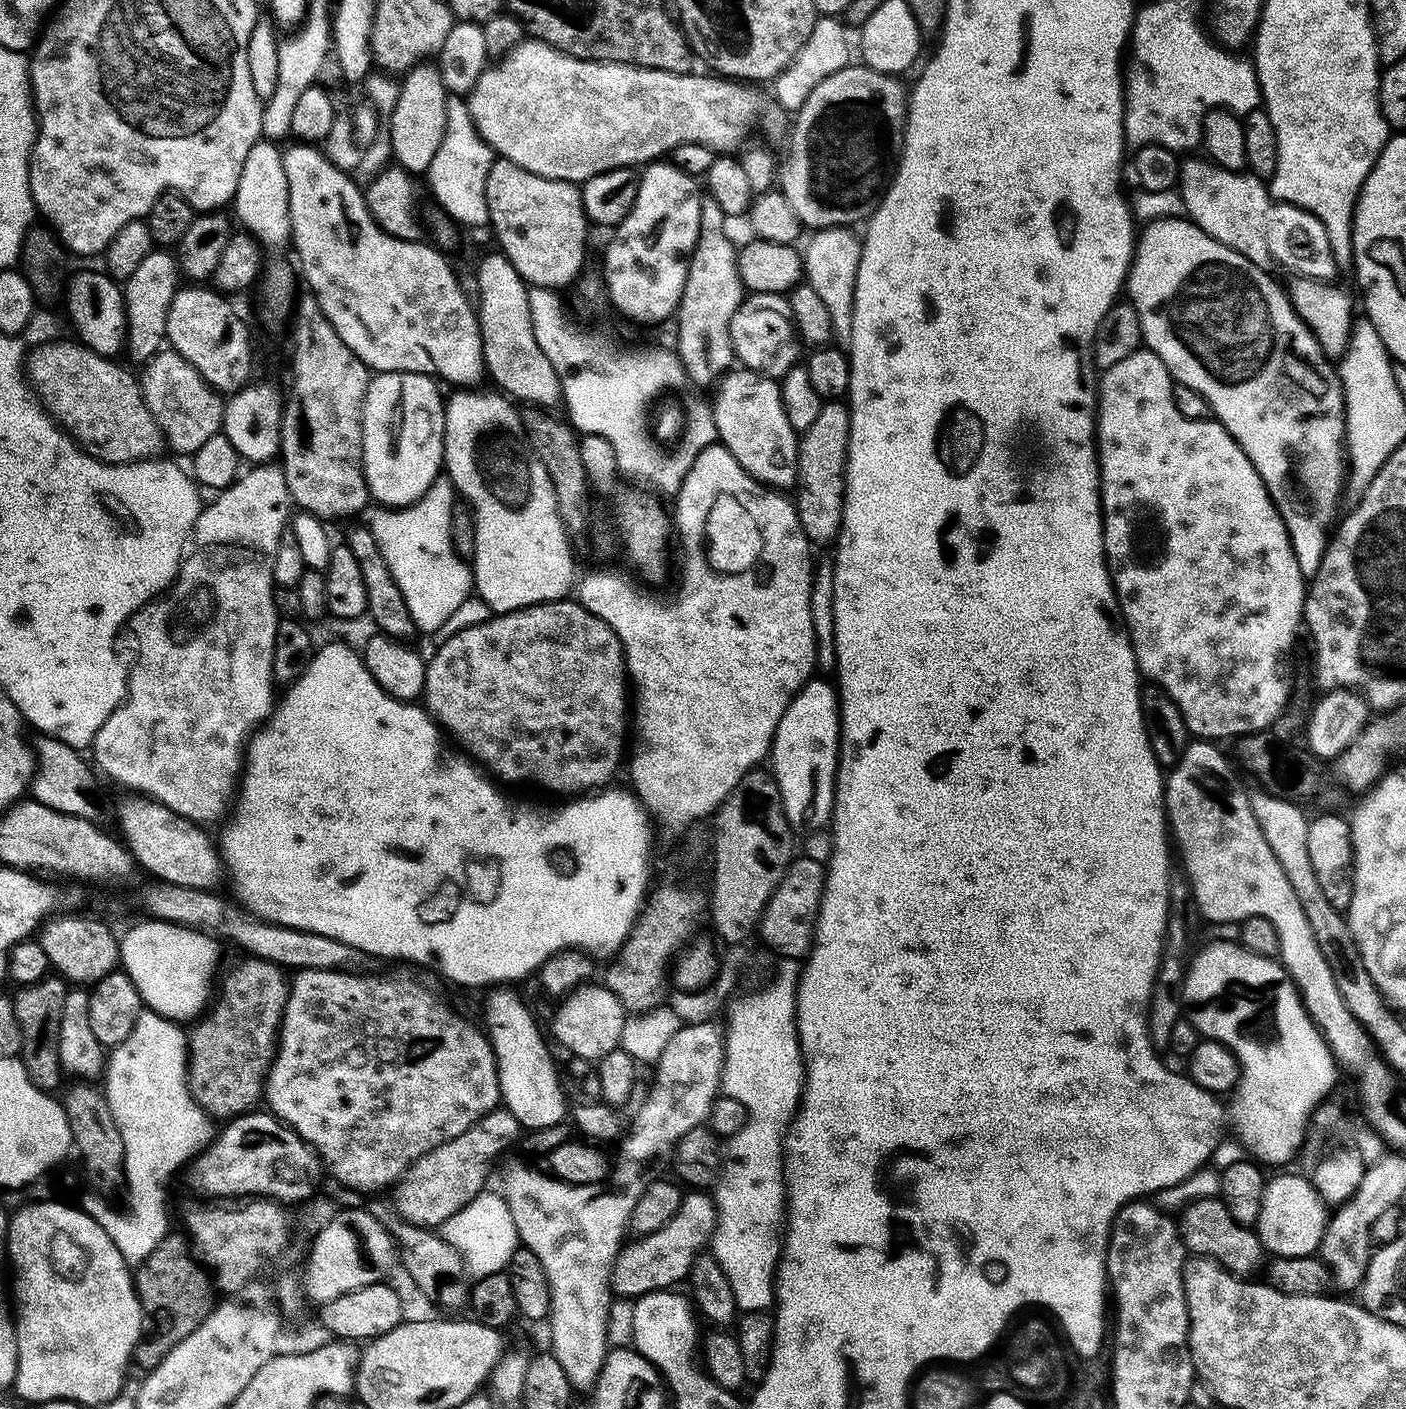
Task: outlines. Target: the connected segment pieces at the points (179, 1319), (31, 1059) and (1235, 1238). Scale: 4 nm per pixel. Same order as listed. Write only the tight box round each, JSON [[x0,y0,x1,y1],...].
[[135,1234,210,1342],[11,974,70,1093],[1178,1195,1262,1274]]

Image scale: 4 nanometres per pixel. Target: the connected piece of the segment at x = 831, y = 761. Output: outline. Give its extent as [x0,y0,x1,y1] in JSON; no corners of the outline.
[770,678,840,826]

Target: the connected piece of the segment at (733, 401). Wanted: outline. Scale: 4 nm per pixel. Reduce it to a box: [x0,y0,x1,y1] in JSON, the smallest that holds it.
[710,366,798,490]

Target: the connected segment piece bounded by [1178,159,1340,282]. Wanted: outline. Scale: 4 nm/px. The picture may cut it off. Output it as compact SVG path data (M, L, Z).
M1183 159L1178 168L1178 193L1193 224L1265 270L1274 262L1305 279L1328 282L1336 278L1340 265L1333 256L1326 228L1316 215L1276 200L1261 177L1231 172L1205 161Z

